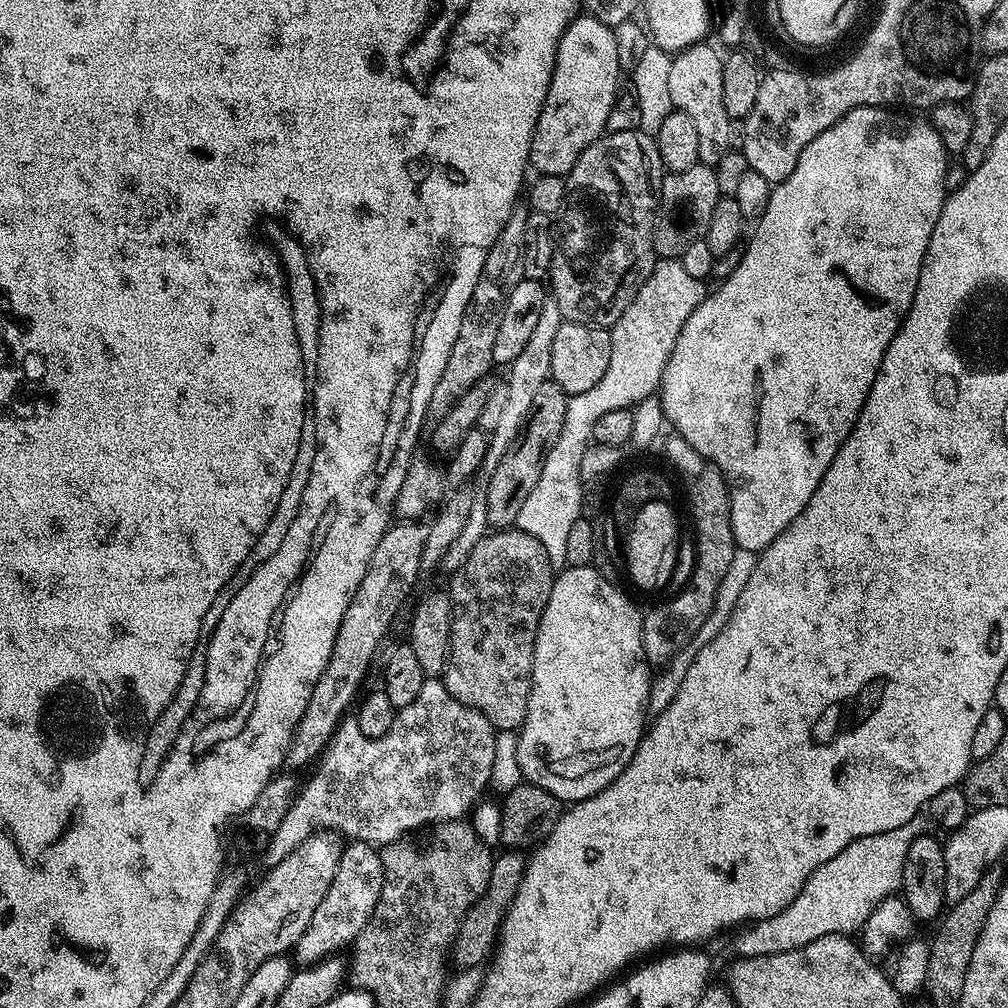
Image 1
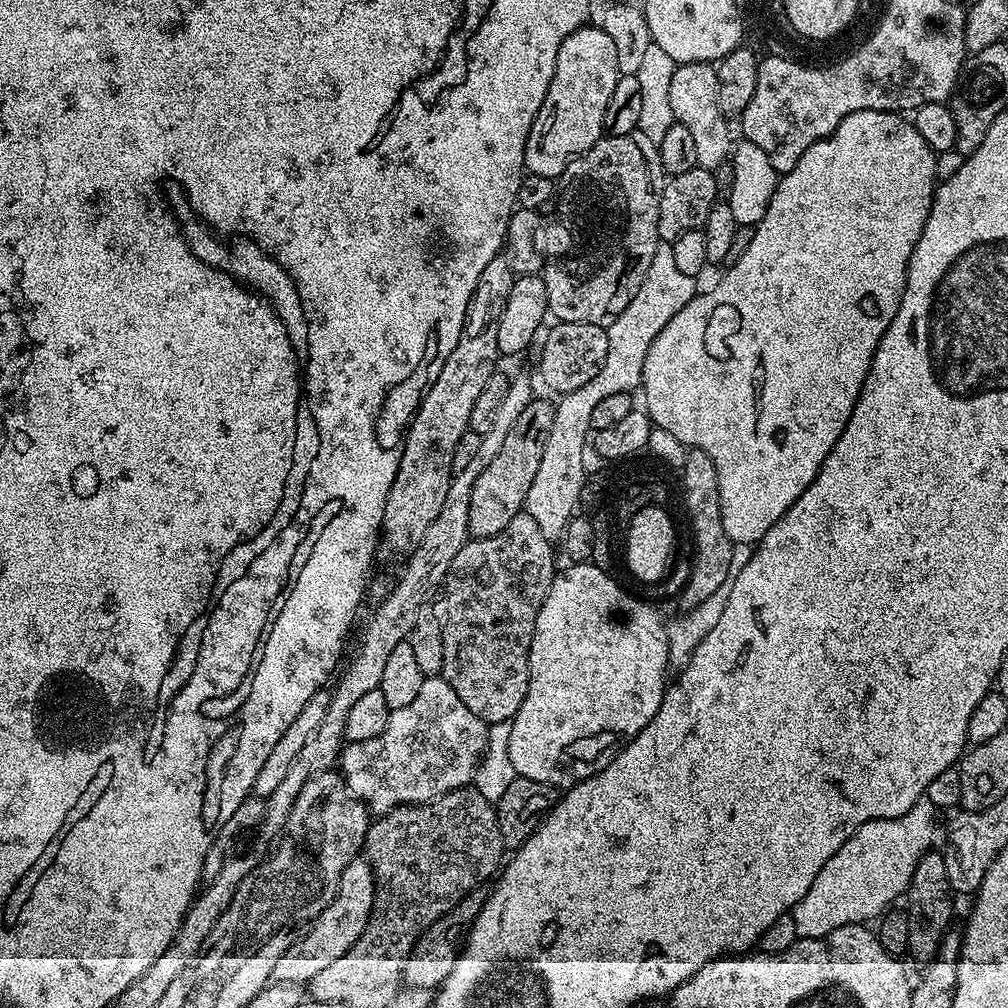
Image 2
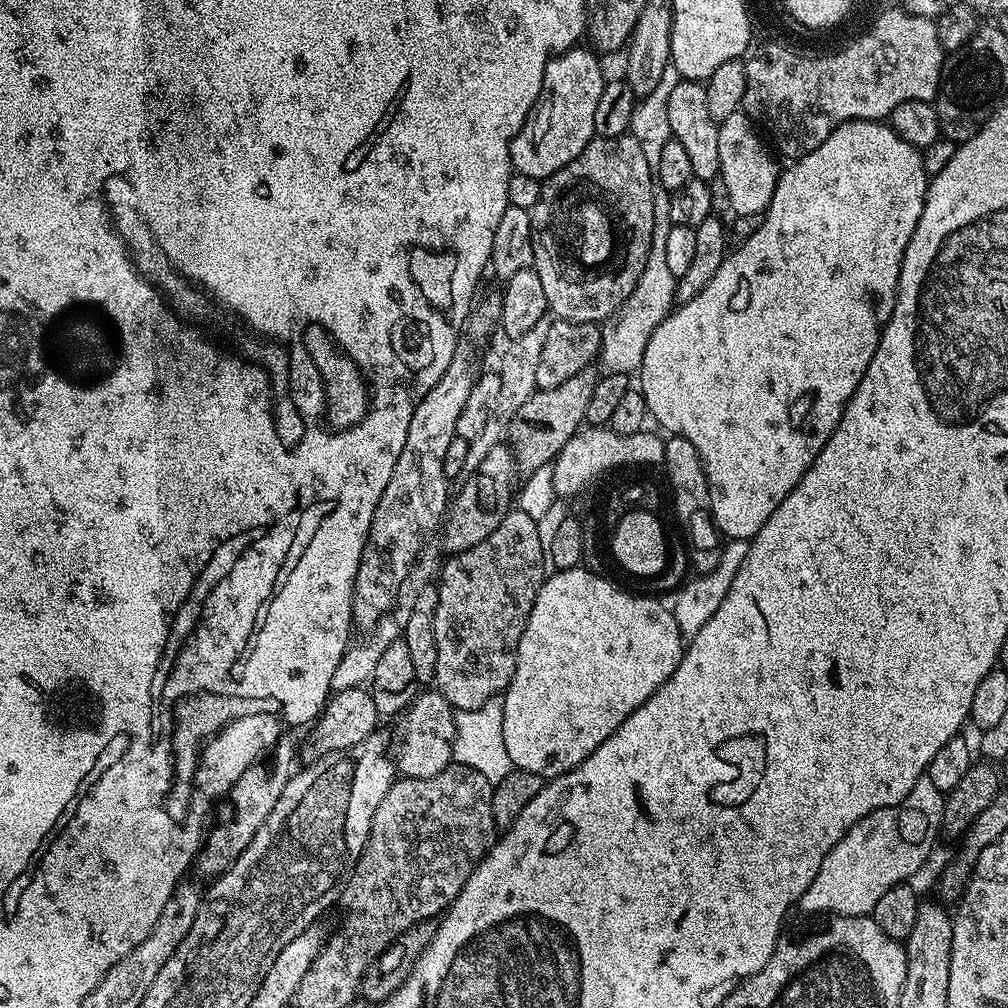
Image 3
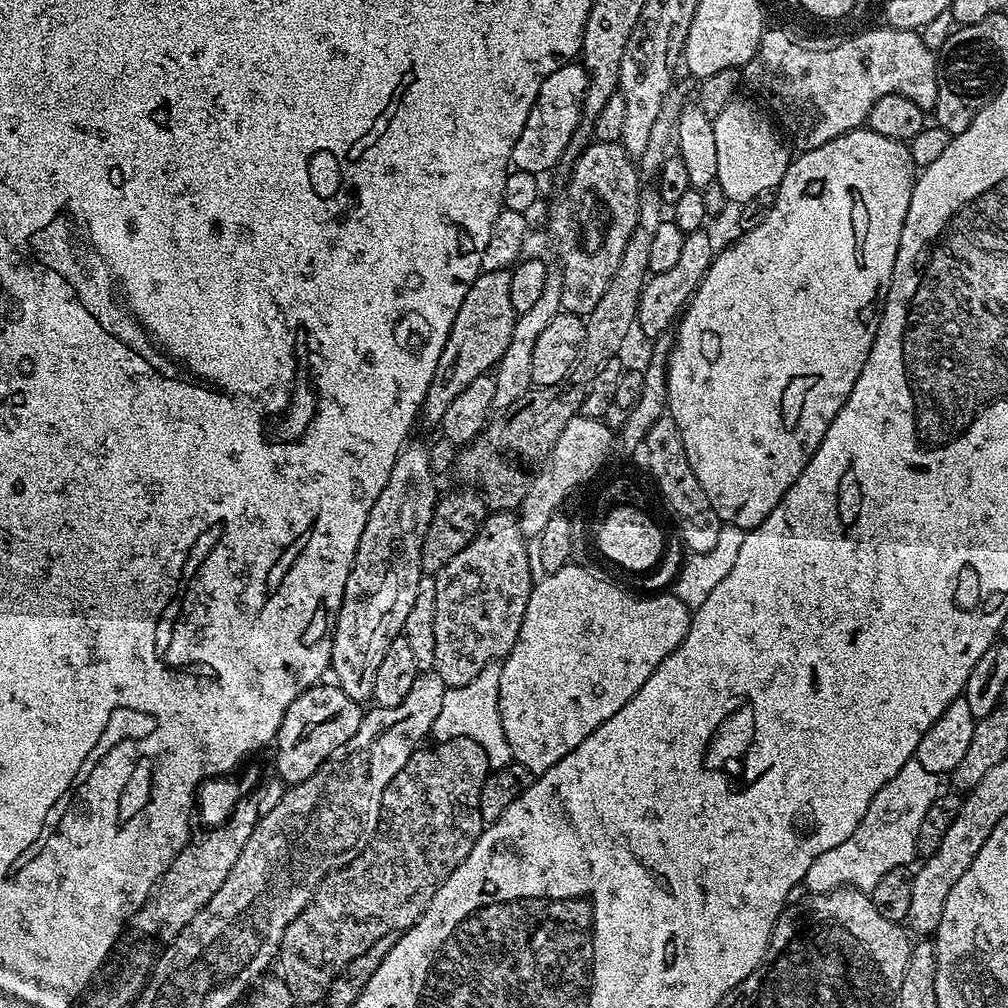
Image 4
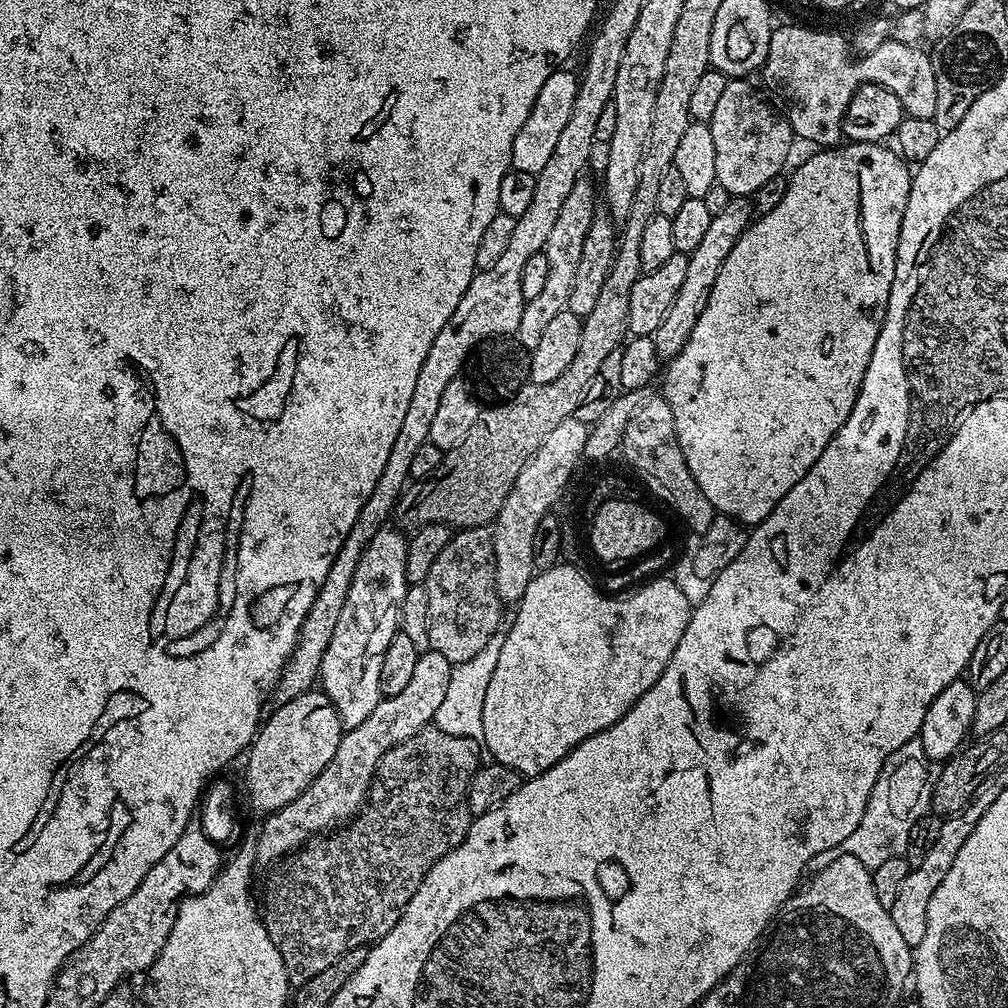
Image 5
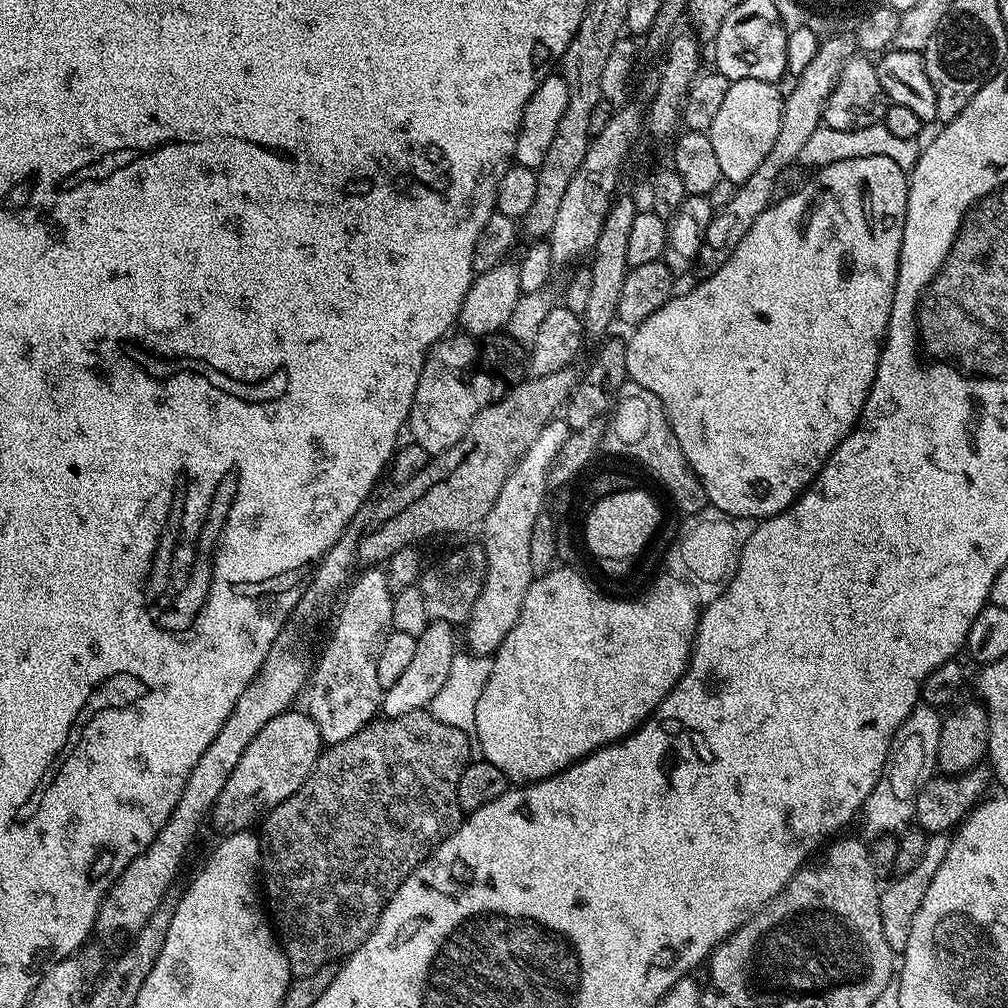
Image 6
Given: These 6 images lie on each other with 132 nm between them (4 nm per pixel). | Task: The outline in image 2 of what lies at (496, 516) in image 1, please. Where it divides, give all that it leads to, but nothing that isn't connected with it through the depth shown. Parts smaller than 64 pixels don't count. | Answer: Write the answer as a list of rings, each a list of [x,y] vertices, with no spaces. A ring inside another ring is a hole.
[[[534,398],[518,414],[518,422],[510,426],[510,434],[506,434],[506,442],[502,442],[502,450],[478,474],[478,482],[474,482],[474,490],[470,490],[470,522],[468,534],[472,538],[486,538],[498,534],[522,511],[526,502],[526,494],[530,494],[530,485],[538,474],[538,462],[542,462],[542,449],[546,447],[546,437],[550,434],[550,426],[554,426],[555,403],[550,399]]]

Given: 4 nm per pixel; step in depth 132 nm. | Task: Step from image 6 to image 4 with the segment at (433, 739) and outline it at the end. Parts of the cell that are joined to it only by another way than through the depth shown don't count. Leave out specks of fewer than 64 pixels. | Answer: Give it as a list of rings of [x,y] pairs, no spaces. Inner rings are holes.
[[[470,738],[442,740],[431,746],[433,748],[428,748],[429,746],[417,748],[416,752],[406,762],[406,766],[402,766],[402,770],[398,770],[398,774],[394,774],[390,786],[386,786],[380,807],[380,826],[376,829],[376,834],[368,846],[362,850],[362,854],[358,854],[358,858],[354,858],[354,862],[350,862],[345,868],[331,872],[312,891],[310,902],[302,910],[302,914],[298,914],[298,918],[294,918],[294,922],[290,922],[290,926],[286,926],[286,934],[282,934],[282,942],[280,943],[278,968],[280,964],[281,973],[279,972],[279,975],[282,977],[284,985],[290,990],[293,1001],[297,1005],[303,1006],[306,1003],[323,1001],[327,997],[330,982],[334,982],[334,978],[338,978],[338,974],[343,968],[350,962],[354,962],[354,958],[358,958],[358,954],[362,954],[362,950],[374,946],[374,942],[378,942],[378,938],[386,938],[386,934],[399,934],[406,931],[410,926],[414,926],[414,922],[418,922],[418,918],[430,906],[430,902],[436,891],[442,886],[442,882],[446,882],[448,875],[464,861],[466,854],[470,854],[470,850],[474,850],[474,842],[478,842],[478,838],[484,833],[486,825],[480,813],[478,798],[482,794],[482,782],[488,777],[490,769],[482,746],[478,746],[478,742],[470,742]]]

